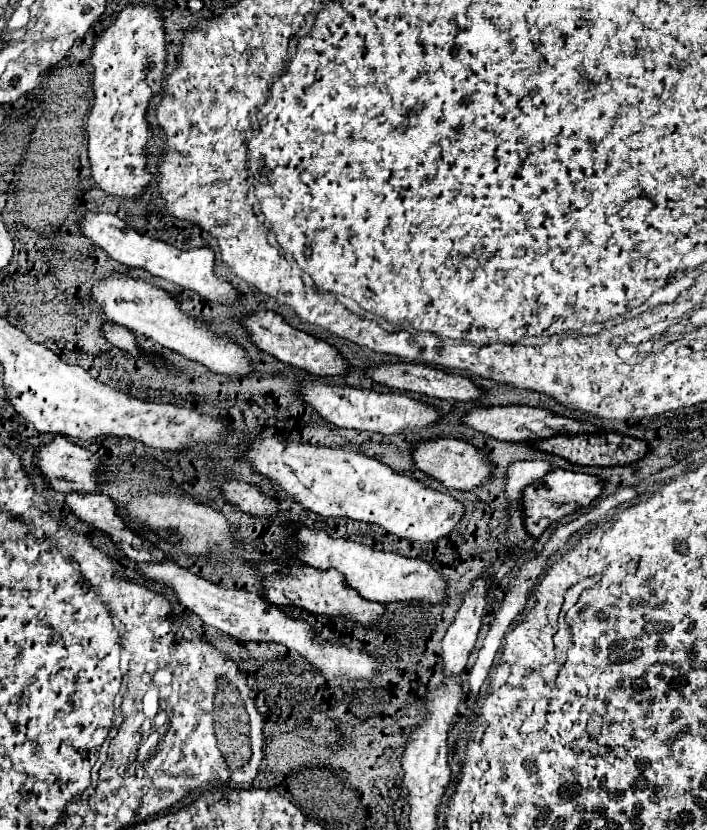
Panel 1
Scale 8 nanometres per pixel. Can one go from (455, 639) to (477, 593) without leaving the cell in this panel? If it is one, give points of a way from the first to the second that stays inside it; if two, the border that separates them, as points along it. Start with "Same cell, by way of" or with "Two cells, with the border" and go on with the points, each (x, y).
Same cell, by way of (469, 614)

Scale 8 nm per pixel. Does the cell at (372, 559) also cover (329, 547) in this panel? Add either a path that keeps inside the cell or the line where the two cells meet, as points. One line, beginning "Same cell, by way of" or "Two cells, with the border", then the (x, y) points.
Same cell, by way of (350, 554)

